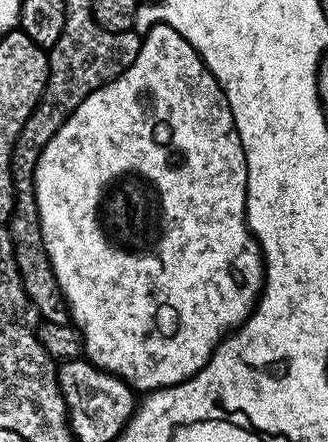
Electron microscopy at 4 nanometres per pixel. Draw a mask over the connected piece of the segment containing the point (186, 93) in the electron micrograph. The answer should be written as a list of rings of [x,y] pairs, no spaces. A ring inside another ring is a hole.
[[[167,25],[150,26],[148,32],[142,37],[142,46],[134,62],[115,81],[109,81],[106,85],[101,85],[96,91],[89,93],[80,103],[80,107],[76,107],[76,111],[72,115],[68,115],[68,119],[62,124],[60,131],[56,131],[56,135],[52,135],[52,139],[48,139],[40,159],[36,163],[34,194],[36,195],[36,207],[40,215],[40,231],[44,239],[44,251],[48,255],[50,266],[58,280],[58,286],[66,300],[66,306],[70,308],[70,321],[82,333],[82,347],[85,356],[96,368],[116,375],[126,382],[131,389],[135,391],[153,391],[186,381],[189,377],[195,377],[206,366],[211,354],[214,353],[214,348],[218,346],[222,338],[237,329],[253,313],[254,306],[257,305],[262,291],[264,270],[262,267],[262,251],[259,249],[254,236],[250,234],[250,228],[246,225],[246,160],[244,159],[242,144],[240,143],[240,135],[234,126],[232,111],[226,106],[224,91],[218,85],[216,78],[210,74],[208,67],[200,59],[198,52],[192,47],[192,43],[188,43],[188,39],[184,39],[184,35],[180,35],[180,31],[176,31]]]

